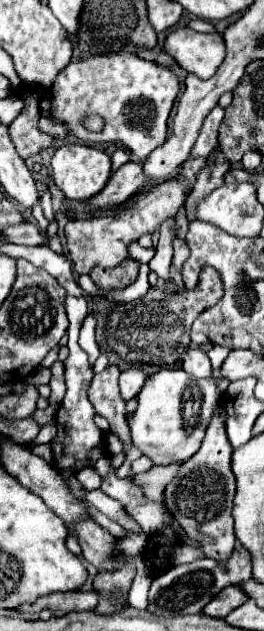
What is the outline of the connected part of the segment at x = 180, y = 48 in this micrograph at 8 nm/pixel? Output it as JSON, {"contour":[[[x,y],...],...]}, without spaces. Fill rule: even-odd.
{"contour":[[[183,27],[165,39],[165,51],[187,73],[195,73],[199,79],[209,79],[225,59],[225,41],[219,33],[197,33]]]}

